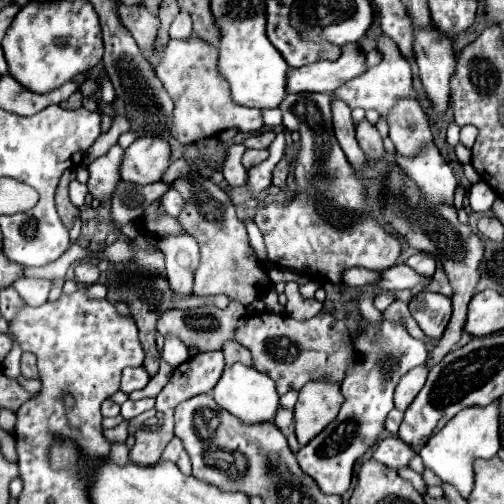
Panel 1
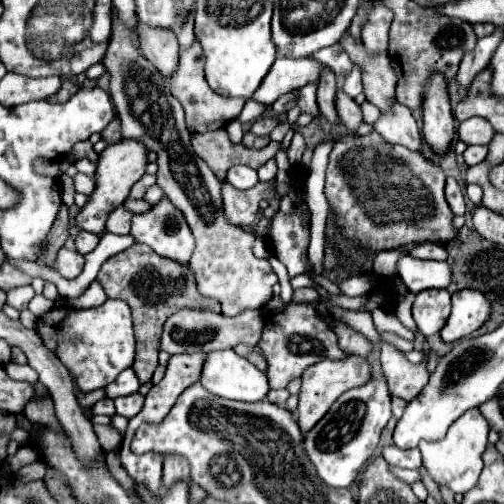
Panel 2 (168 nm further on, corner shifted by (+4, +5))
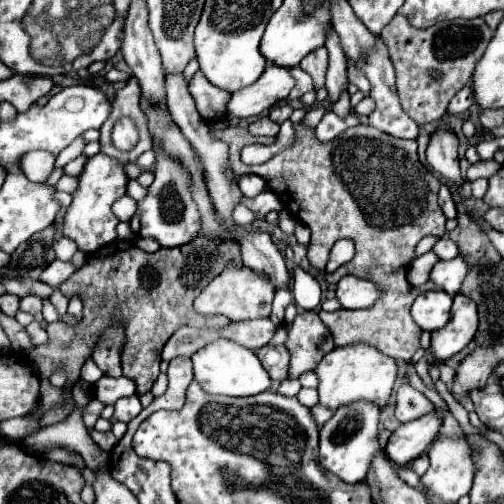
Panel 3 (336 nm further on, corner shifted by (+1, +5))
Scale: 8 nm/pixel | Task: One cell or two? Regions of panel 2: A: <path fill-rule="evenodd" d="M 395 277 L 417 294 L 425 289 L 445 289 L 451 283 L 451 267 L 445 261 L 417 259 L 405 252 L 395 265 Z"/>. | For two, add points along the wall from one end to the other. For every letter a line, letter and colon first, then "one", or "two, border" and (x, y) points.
A: one

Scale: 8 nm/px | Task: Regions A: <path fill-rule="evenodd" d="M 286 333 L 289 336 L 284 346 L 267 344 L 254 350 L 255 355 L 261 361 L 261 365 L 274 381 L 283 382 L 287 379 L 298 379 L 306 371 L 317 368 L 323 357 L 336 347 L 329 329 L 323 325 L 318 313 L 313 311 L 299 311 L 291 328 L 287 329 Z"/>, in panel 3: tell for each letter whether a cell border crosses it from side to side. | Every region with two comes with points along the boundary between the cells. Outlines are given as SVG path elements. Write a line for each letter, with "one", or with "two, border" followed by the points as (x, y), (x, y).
A: two, border (284, 346), (289, 354), (288, 370), (290, 378)

